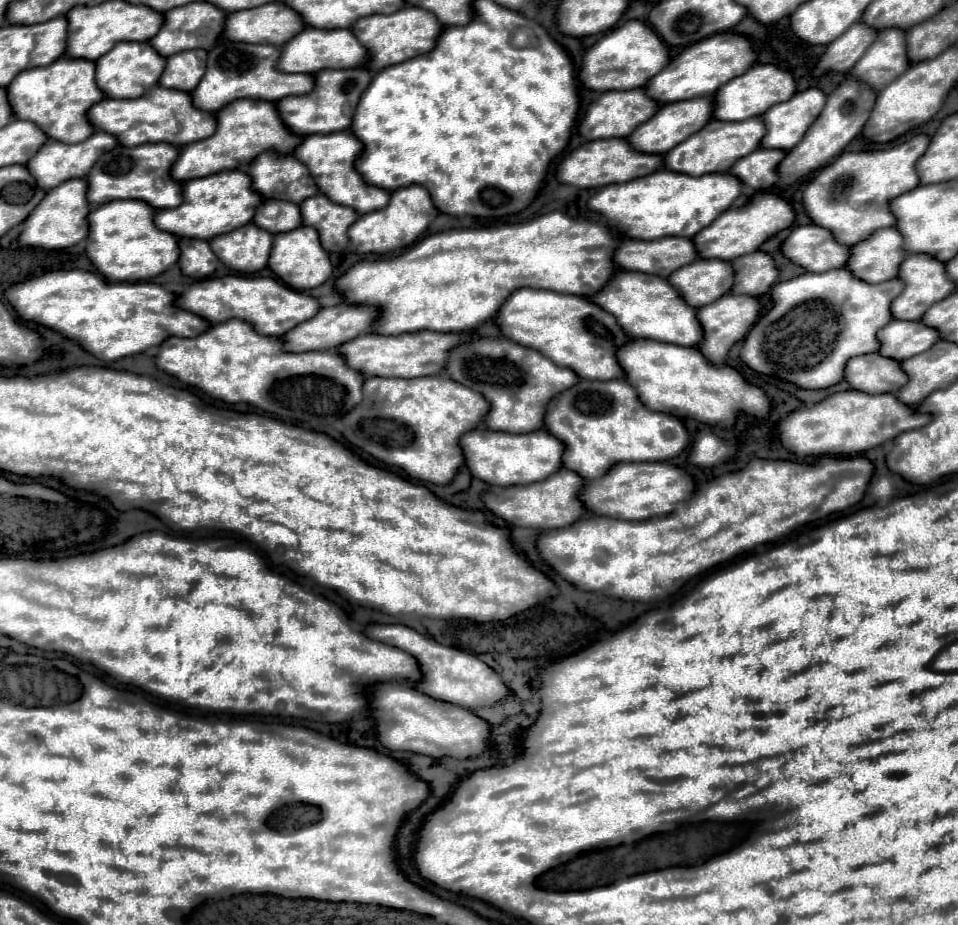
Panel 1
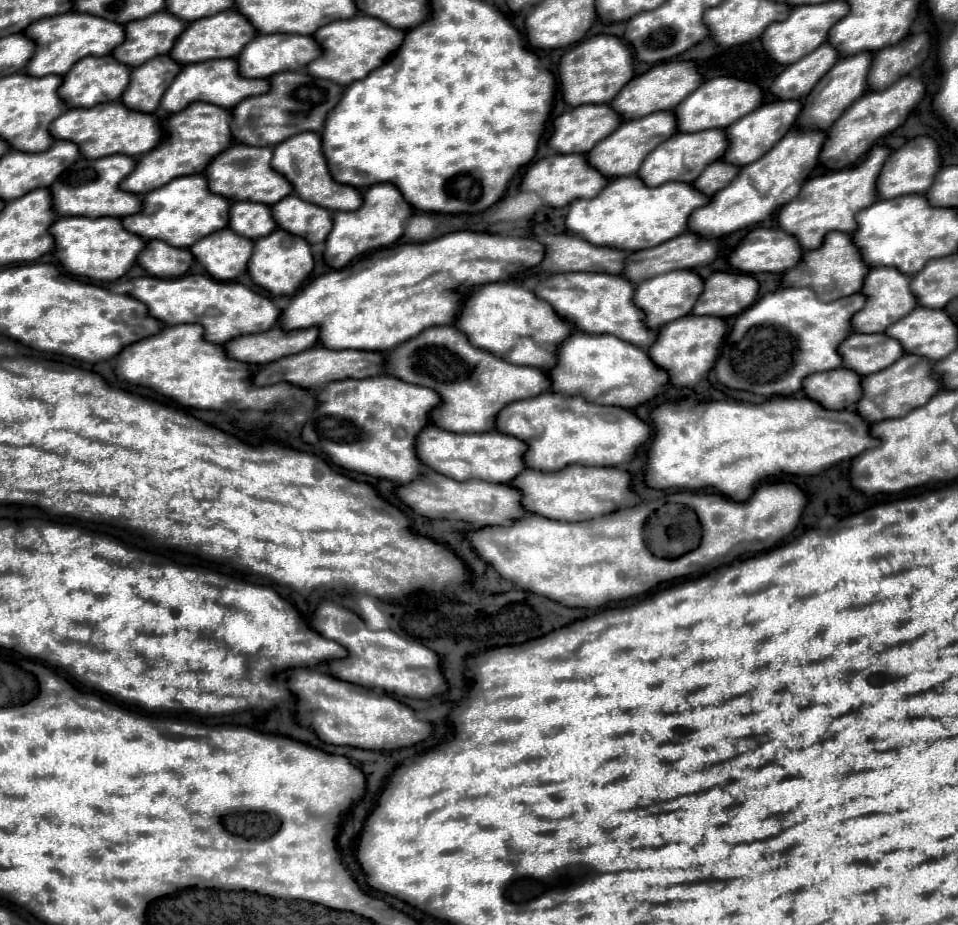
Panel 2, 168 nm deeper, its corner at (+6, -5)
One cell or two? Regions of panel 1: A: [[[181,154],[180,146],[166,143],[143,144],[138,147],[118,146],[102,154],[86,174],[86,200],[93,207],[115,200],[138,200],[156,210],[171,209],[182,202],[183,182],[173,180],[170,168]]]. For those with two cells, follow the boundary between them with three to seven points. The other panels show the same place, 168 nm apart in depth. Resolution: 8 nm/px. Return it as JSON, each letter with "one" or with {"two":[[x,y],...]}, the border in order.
{"A":"one"}

